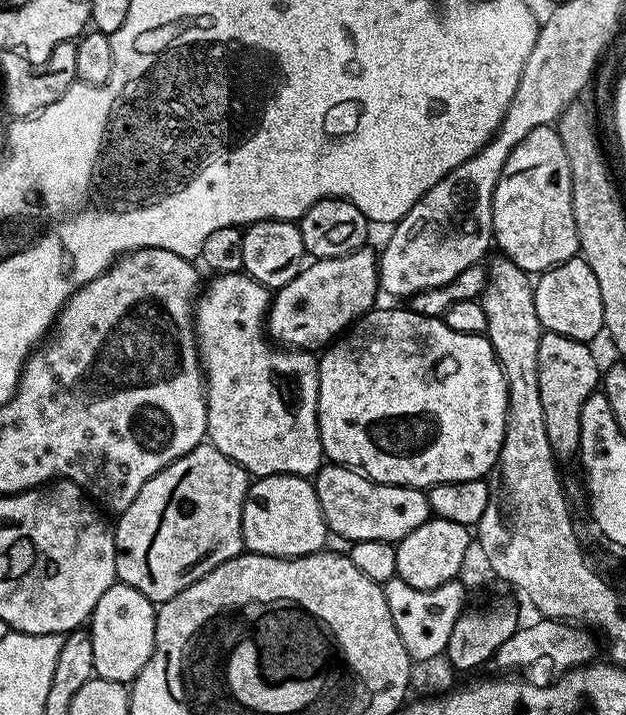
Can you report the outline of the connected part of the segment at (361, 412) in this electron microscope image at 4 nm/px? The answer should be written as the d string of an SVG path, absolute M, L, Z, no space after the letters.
M408 306L404 308L380 307L373 307L372 311L360 317L335 343L323 349L324 357L322 355L319 357L320 389L316 417L325 457L331 463L342 465L343 468L355 468L357 472L363 472L365 476L379 484L397 484L421 490L427 490L436 484L485 479L495 469L496 459L502 450L508 413L506 378L502 374L502 366L494 354L487 335L458 334L458 330L450 330L450 326L446 326L443 319L423 316L412 311Z

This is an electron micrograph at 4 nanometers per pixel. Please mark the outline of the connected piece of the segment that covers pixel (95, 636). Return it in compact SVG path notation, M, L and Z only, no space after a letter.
M119 582L112 584L110 590L98 598L98 606L94 606L90 621L95 675L110 682L131 685L142 666L150 662L156 645L156 609L157 605L148 600L146 594L138 594L134 586Z

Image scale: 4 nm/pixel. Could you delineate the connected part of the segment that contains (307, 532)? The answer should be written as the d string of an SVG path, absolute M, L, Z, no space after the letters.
M262 476L253 479L248 486L248 497L244 500L242 510L242 538L244 547L254 554L290 558L305 556L325 551L327 540L330 540L328 523L324 521L322 506L318 506L318 494L315 483L303 476Z

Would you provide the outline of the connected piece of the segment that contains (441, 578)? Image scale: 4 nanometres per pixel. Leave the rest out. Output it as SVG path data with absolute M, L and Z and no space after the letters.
M430 518L418 526L418 530L410 530L410 534L406 534L406 538L396 544L396 553L400 559L396 575L402 582L406 582L406 586L414 586L418 590L434 590L461 575L460 567L468 556L468 547L473 547L473 544L473 533L466 526Z

